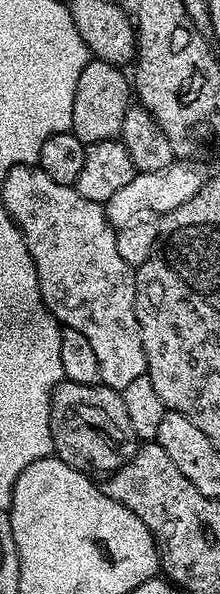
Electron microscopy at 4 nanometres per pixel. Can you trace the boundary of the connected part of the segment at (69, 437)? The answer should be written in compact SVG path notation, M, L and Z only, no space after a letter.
M61 381L52 389L50 433L55 454L85 473L111 473L126 461L116 450L132 435L130 417L126 417L124 396L112 387L78 385Z

